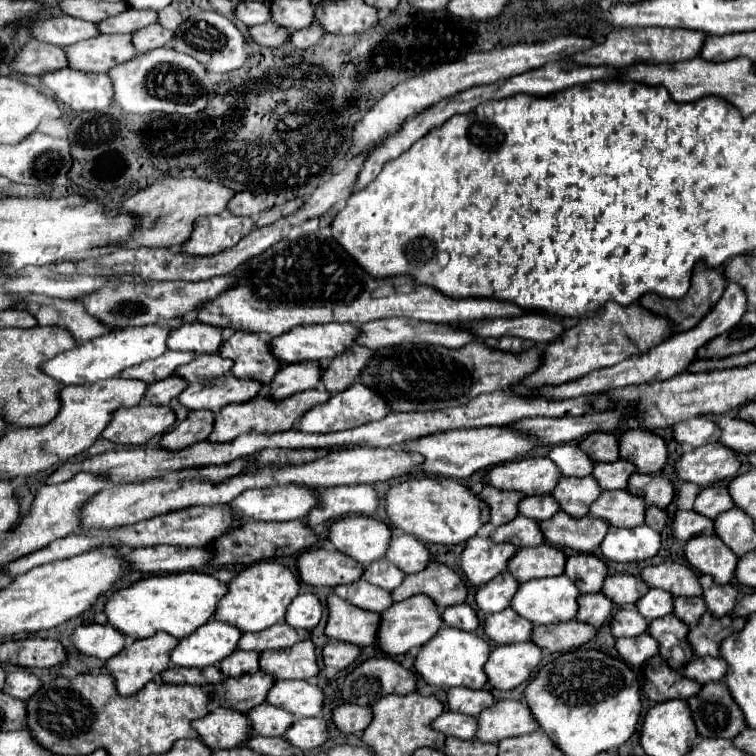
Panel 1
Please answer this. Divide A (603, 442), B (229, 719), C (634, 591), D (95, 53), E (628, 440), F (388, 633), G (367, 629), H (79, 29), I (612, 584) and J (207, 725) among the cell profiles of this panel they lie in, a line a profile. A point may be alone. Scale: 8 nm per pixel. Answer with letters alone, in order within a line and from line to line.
A
B J
C I
D
E
F
G
H

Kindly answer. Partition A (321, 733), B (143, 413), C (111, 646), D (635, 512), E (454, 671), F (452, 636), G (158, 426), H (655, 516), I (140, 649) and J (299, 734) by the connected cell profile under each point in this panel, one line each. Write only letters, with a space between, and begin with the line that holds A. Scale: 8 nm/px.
A J
B G
C
D
E F
H
I

